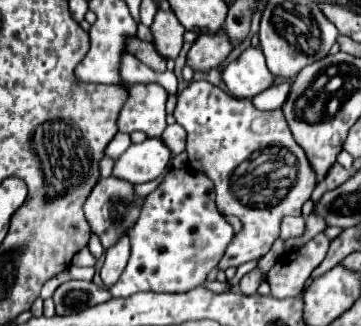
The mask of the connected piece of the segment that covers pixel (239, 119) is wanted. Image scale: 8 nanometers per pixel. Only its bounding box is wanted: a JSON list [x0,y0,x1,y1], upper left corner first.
[173,80,315,270]

